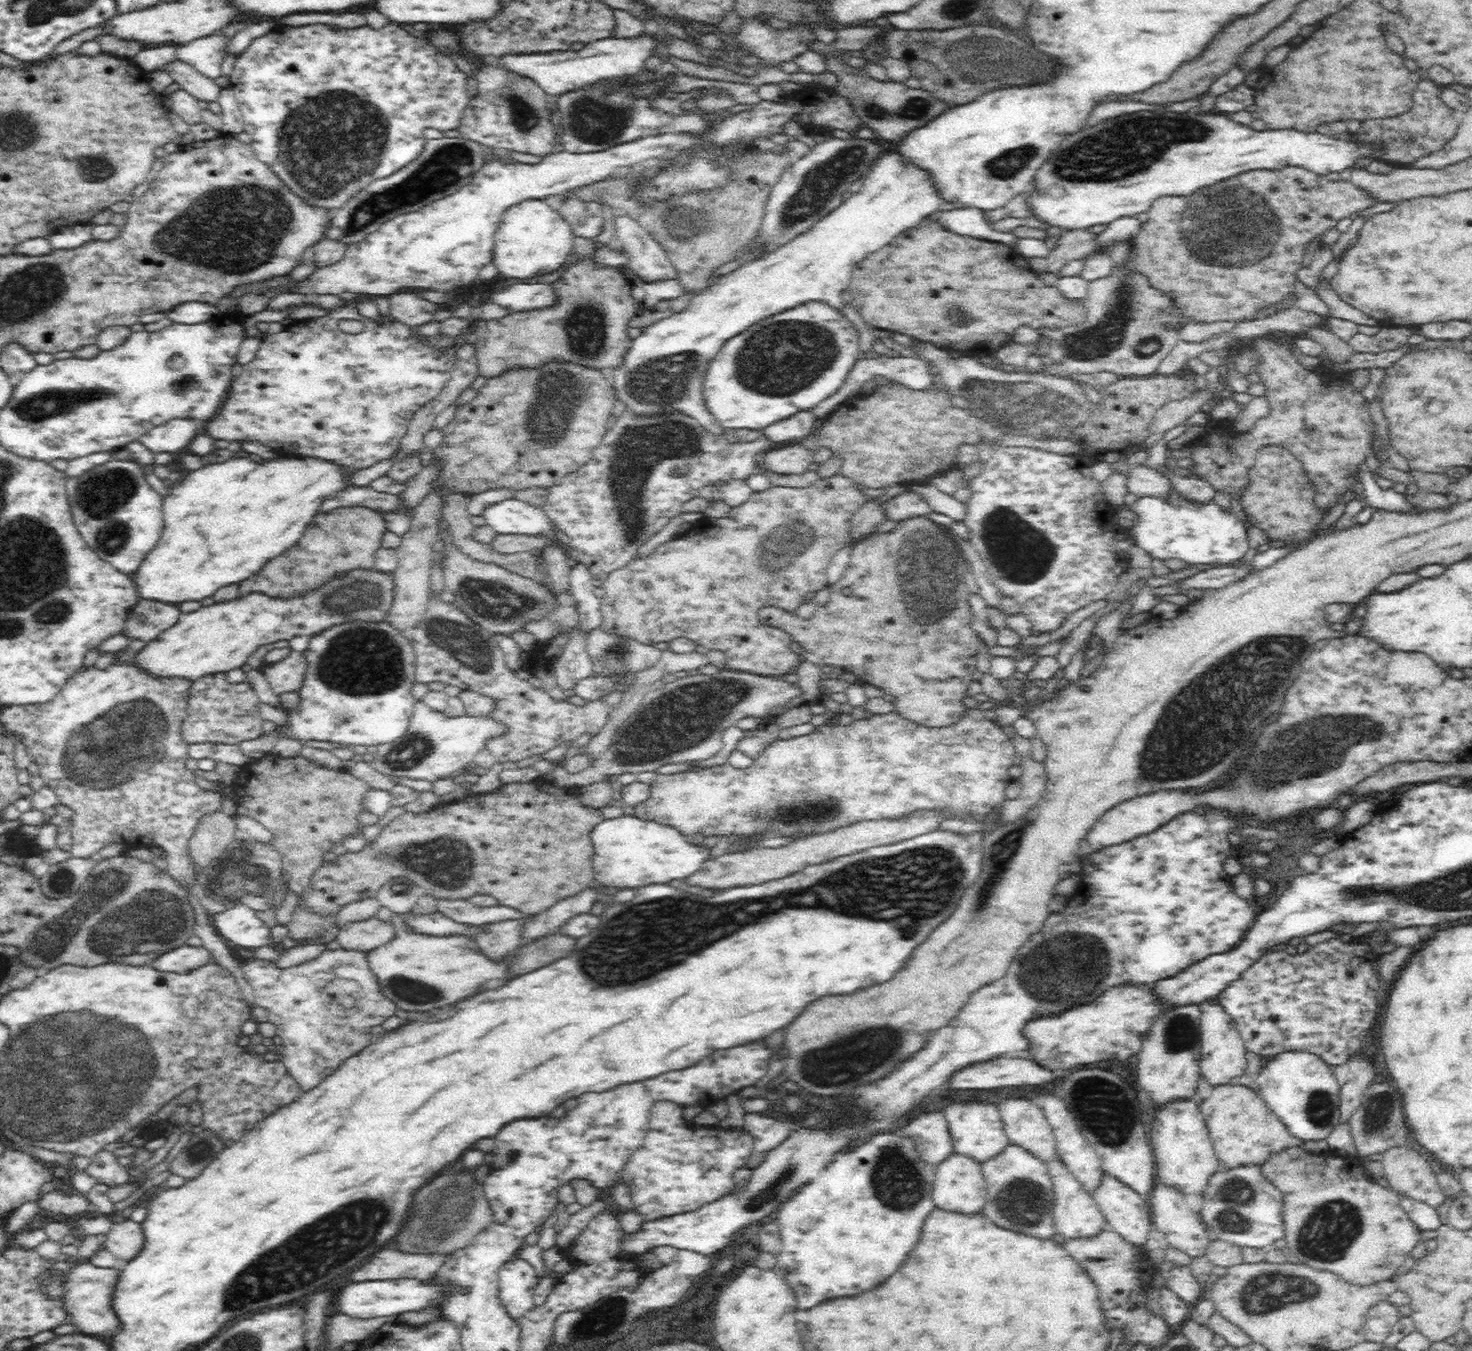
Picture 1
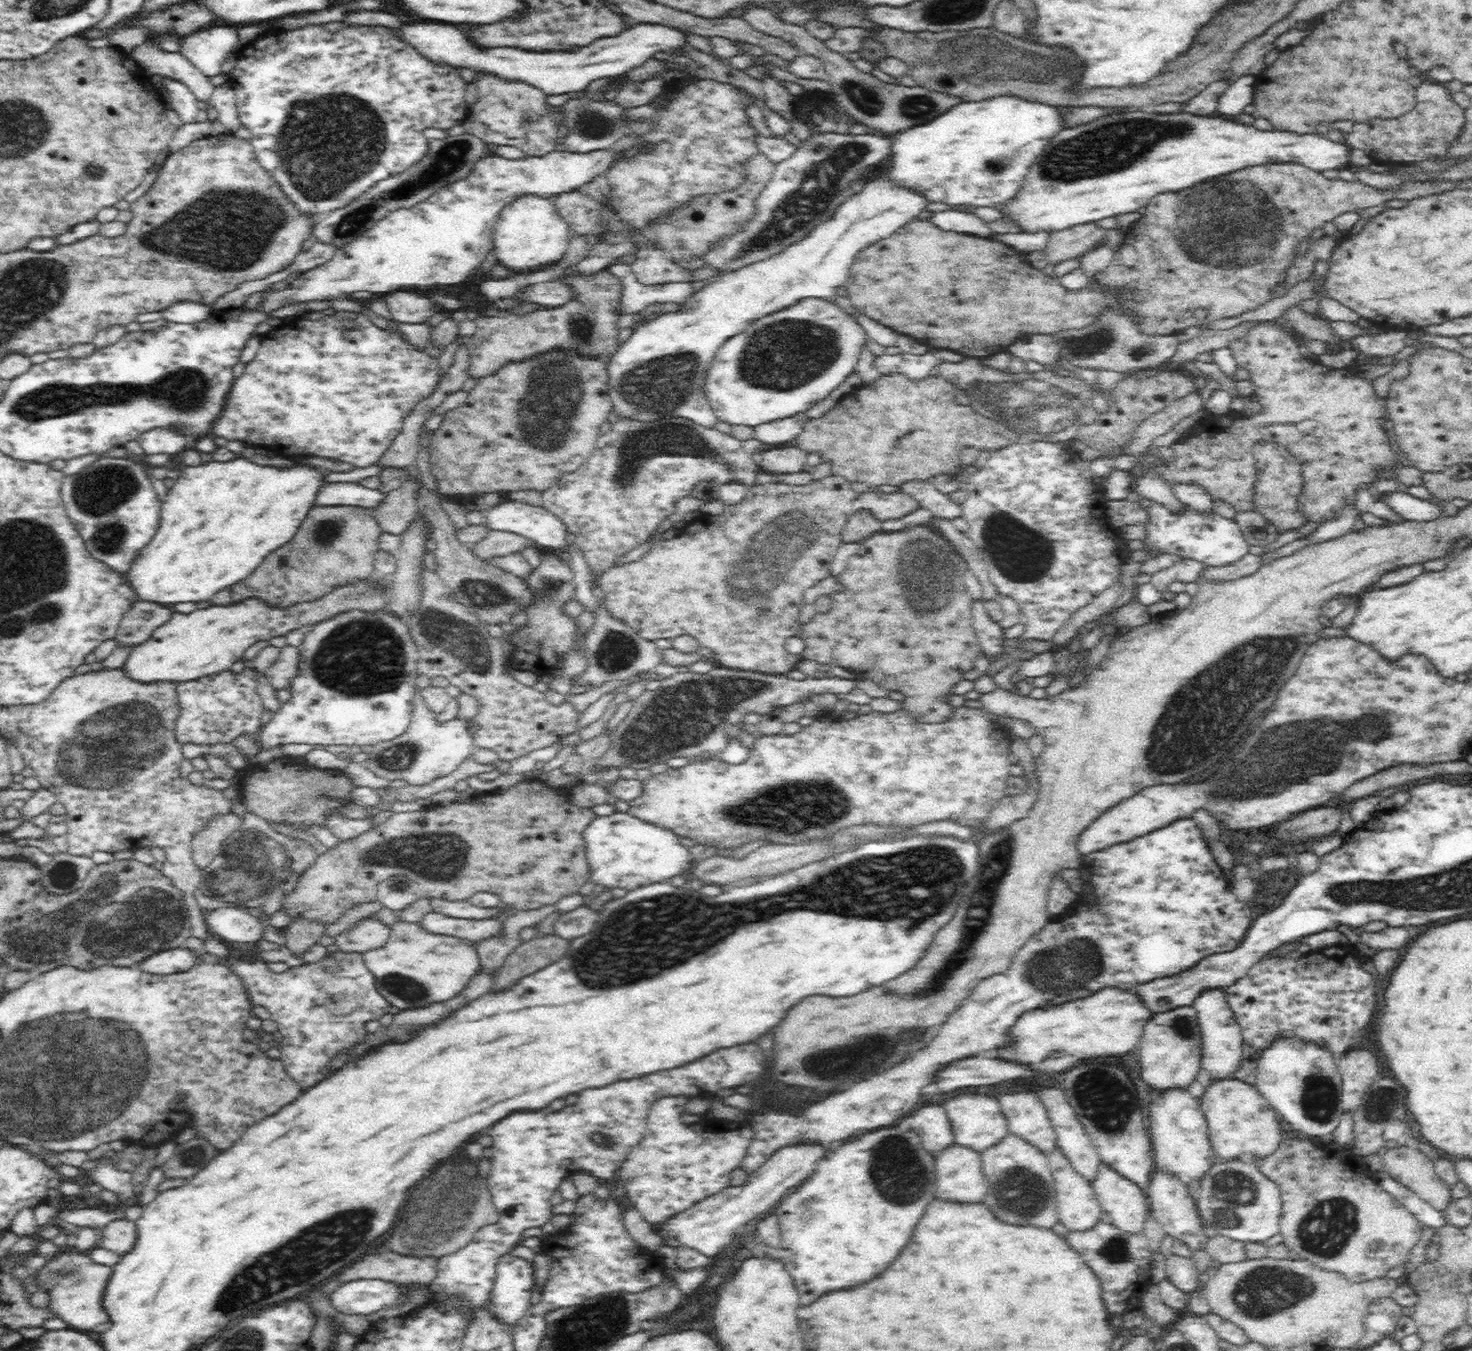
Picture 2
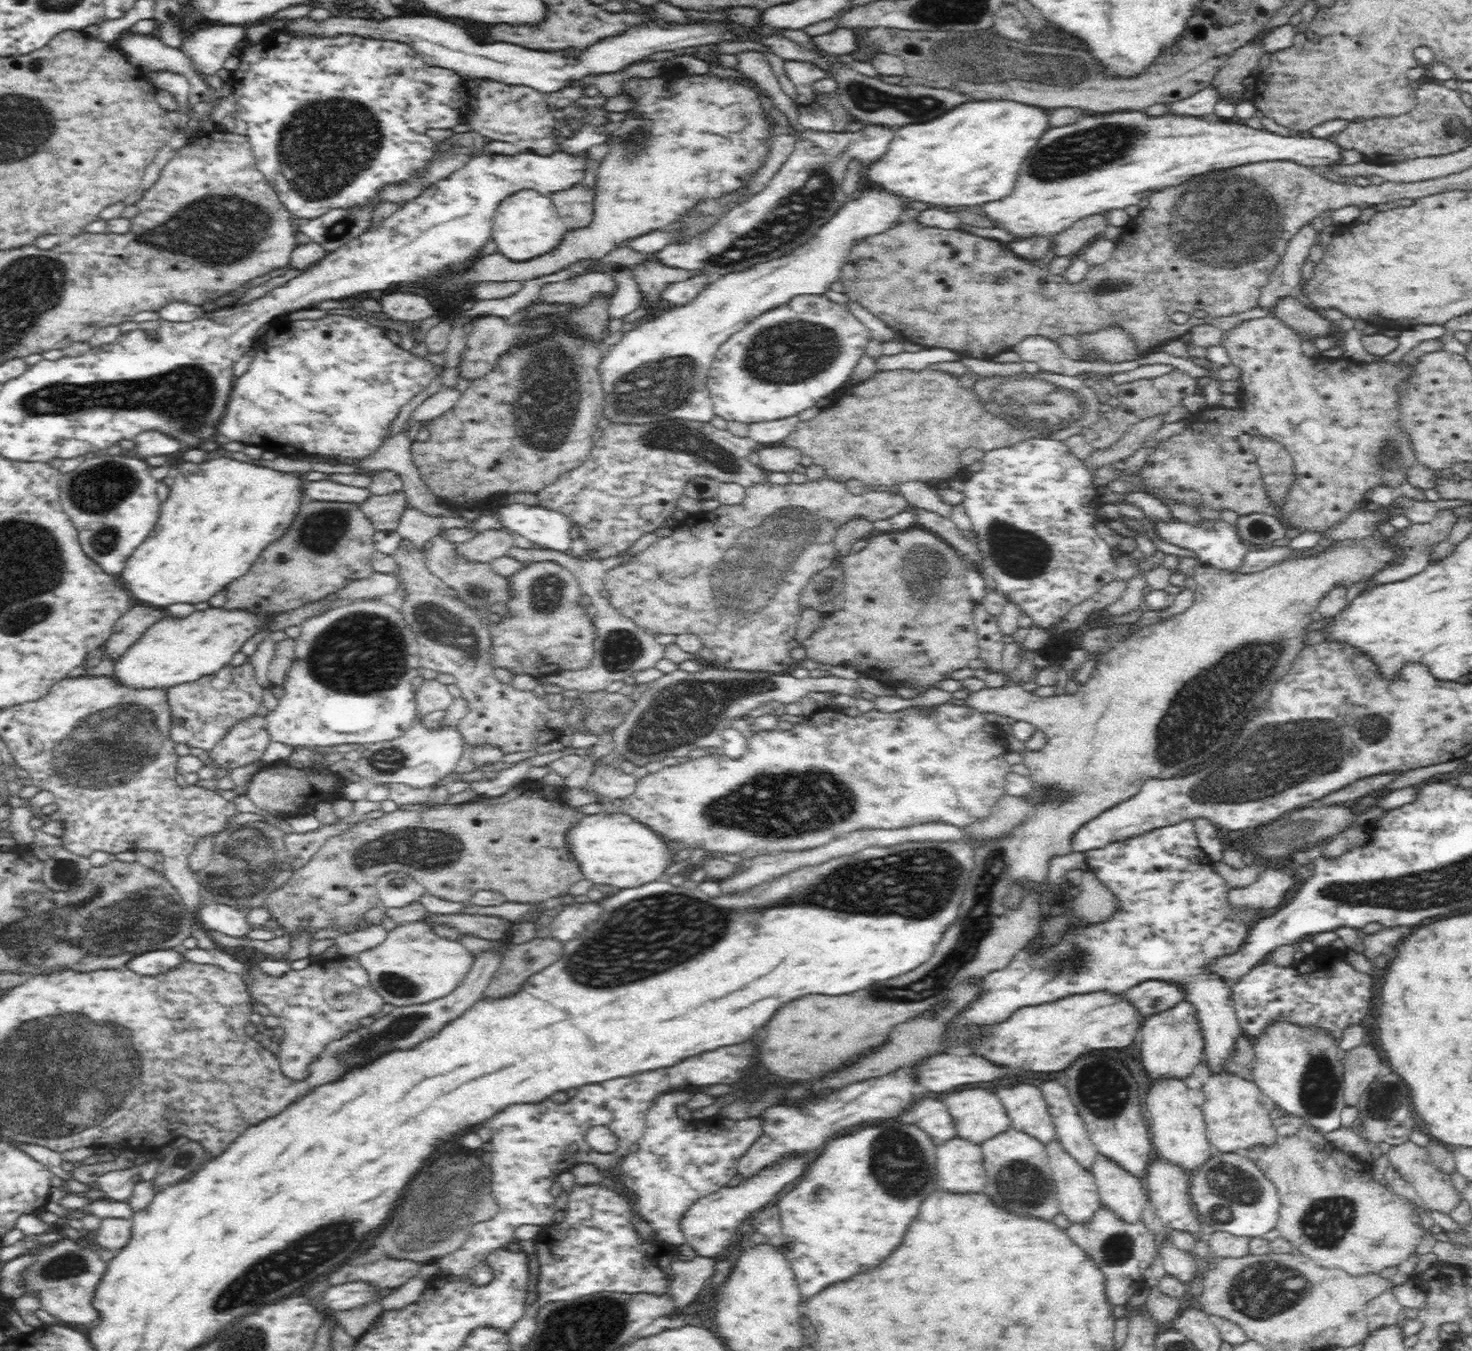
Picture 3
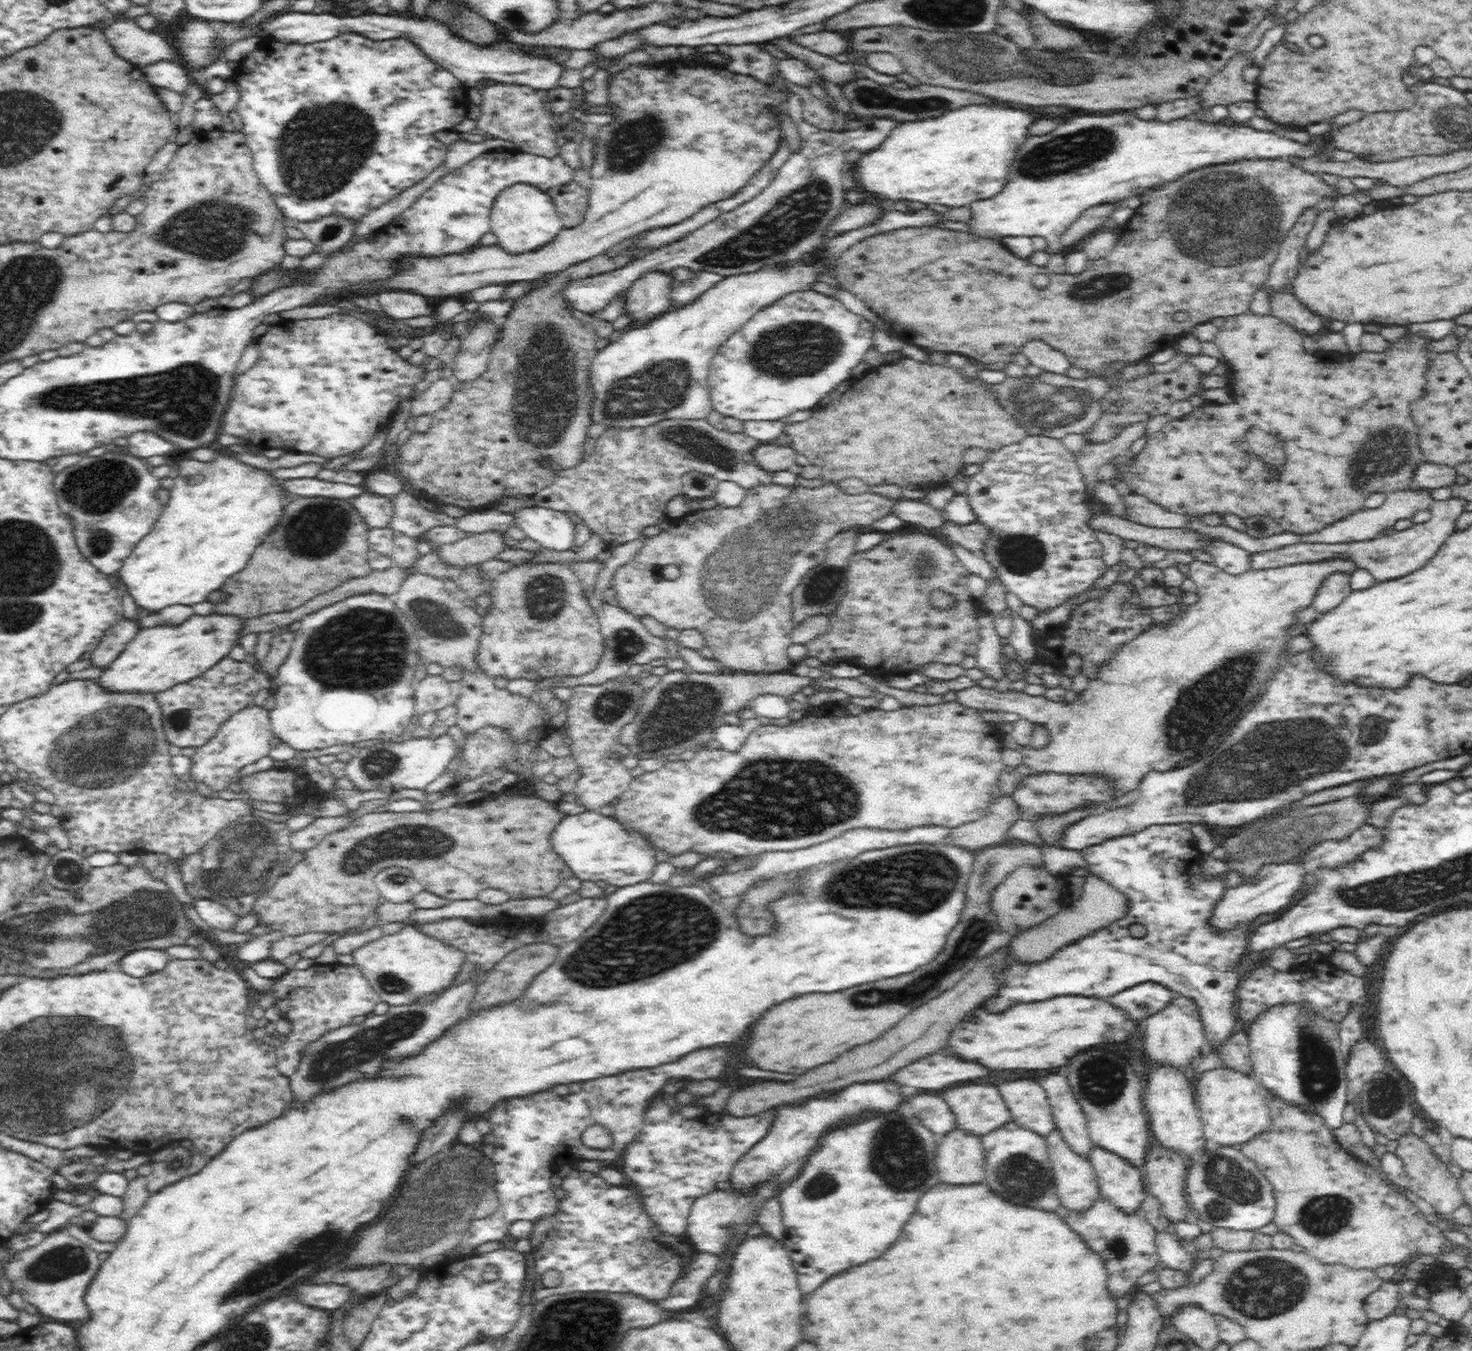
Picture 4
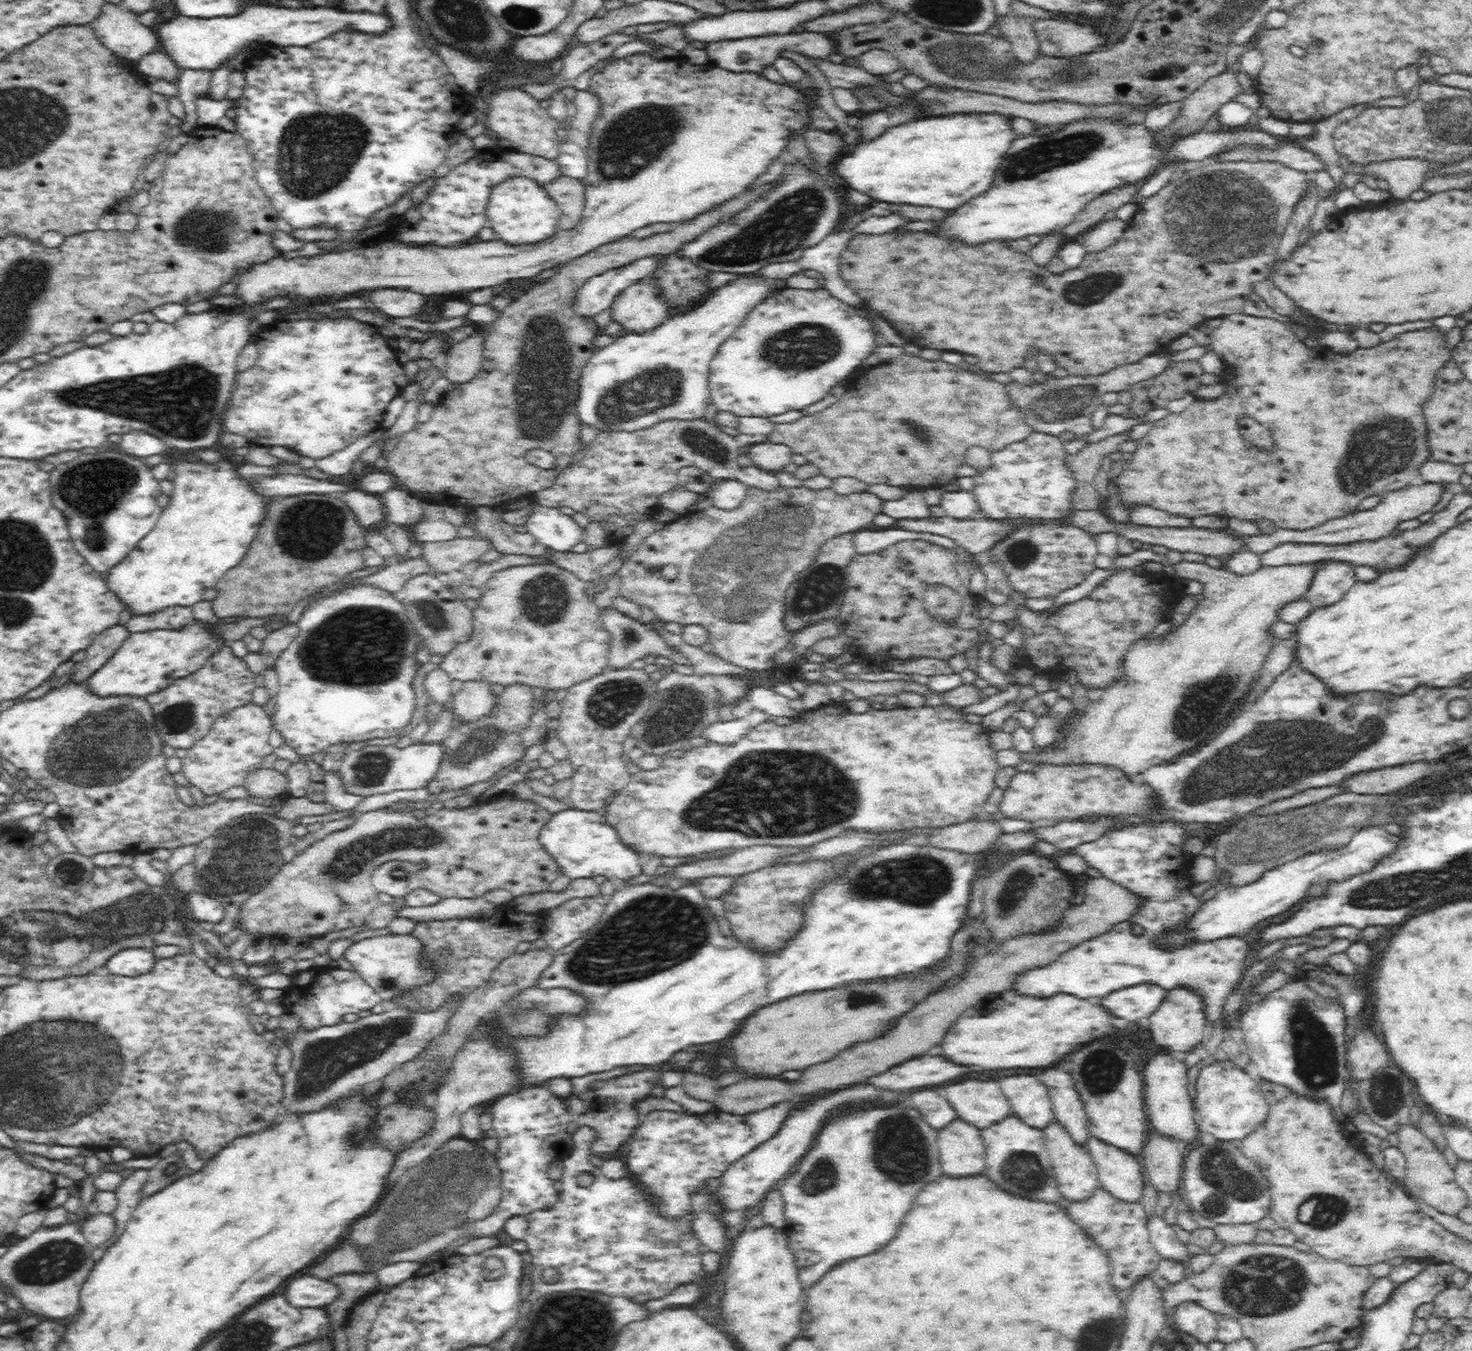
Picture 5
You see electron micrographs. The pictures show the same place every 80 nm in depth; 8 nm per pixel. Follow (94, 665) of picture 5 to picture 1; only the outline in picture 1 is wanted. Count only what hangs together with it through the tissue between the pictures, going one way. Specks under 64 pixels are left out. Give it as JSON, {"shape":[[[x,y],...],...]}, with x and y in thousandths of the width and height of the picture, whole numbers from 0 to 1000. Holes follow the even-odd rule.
{"shape":[[[96,443],[89,451],[83,469],[86,469],[91,474],[102,475],[120,464],[124,454],[120,446]]]}

